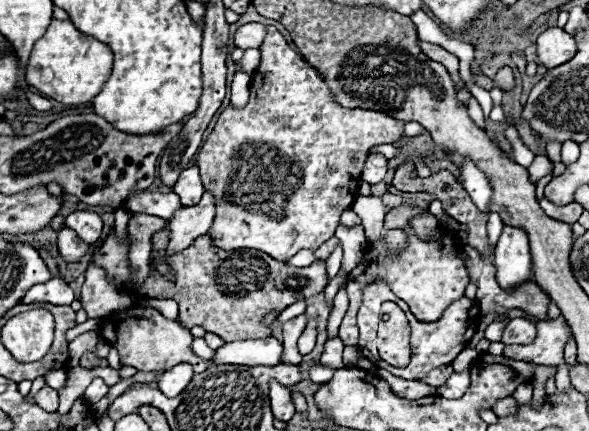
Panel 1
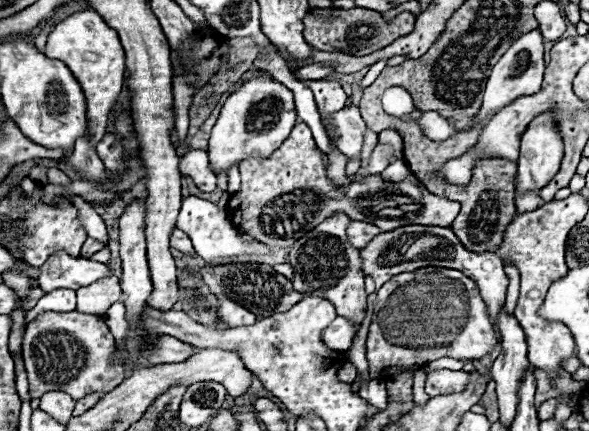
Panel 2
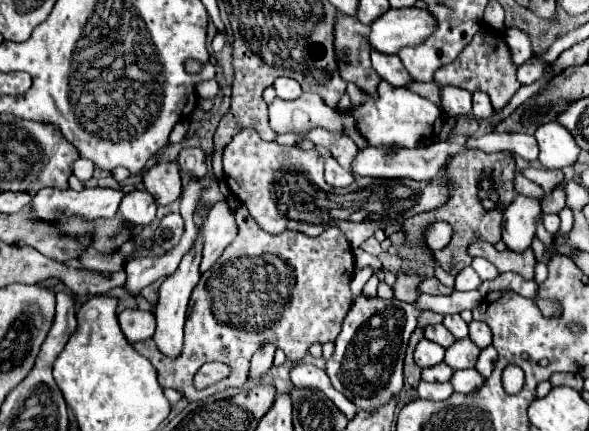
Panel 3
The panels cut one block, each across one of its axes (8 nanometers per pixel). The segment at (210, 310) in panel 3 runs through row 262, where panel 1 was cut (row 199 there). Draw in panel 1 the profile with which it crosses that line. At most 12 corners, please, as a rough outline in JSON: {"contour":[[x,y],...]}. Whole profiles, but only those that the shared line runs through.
{"contour":[[268,26],[196,154],[222,250],[316,250],[404,122]]}

